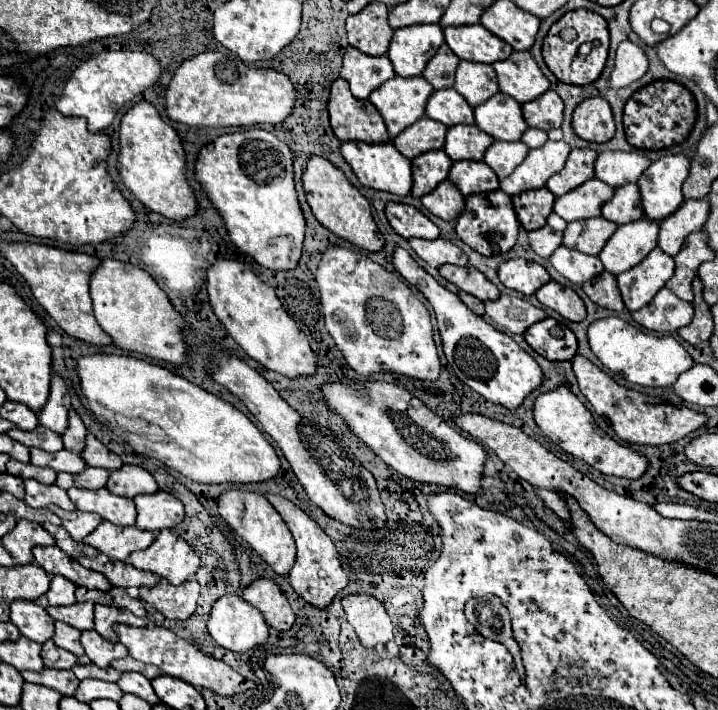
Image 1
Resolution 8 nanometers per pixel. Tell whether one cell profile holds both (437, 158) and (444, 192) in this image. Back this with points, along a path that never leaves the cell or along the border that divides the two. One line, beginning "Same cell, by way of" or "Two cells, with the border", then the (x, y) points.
Two cells, with the border (422, 199), (424, 194), (432, 192), (440, 182), (448, 179)

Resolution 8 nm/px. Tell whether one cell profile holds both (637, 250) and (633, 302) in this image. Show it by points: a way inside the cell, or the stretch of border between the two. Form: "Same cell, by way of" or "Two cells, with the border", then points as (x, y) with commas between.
Two cells, with the border (616, 276), (642, 262), (657, 247)

